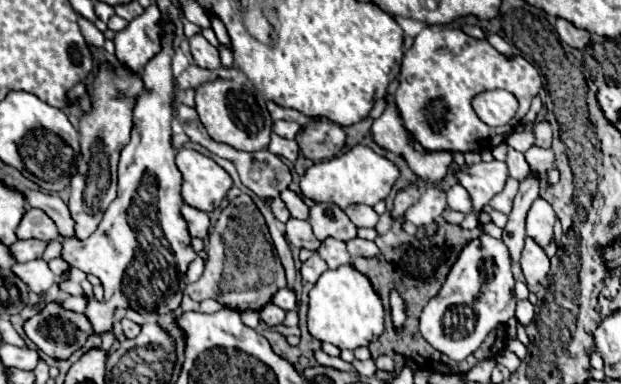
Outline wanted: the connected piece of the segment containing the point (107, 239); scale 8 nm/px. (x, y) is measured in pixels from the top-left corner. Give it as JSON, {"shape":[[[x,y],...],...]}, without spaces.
{"shape":[[[163,28],[163,50],[161,50],[161,54],[157,54],[155,58],[151,58],[149,64],[147,64],[145,70],[143,70],[145,92],[137,98],[137,104],[135,104],[135,110],[133,110],[133,134],[131,134],[131,142],[129,142],[129,144],[123,148],[123,152],[121,152],[117,198],[109,204],[109,208],[105,210],[105,216],[103,216],[101,224],[97,226],[97,230],[95,230],[89,238],[85,238],[85,240],[77,240],[77,238],[67,238],[67,240],[63,240],[63,252],[61,252],[61,258],[63,258],[71,268],[79,268],[79,270],[83,270],[83,272],[87,272],[87,274],[95,274],[95,276],[103,282],[103,288],[105,288],[105,300],[103,300],[103,302],[89,302],[87,308],[85,308],[87,320],[91,322],[91,326],[93,326],[93,330],[95,330],[97,336],[101,336],[101,334],[113,330],[113,312],[115,312],[115,308],[117,308],[117,306],[129,306],[129,298],[127,298],[127,294],[135,294],[135,296],[137,296],[137,290],[139,290],[139,298],[143,300],[143,302],[139,304],[143,312],[155,312],[155,310],[159,310],[161,314],[165,314],[165,312],[175,310],[175,308],[181,304],[183,286],[185,286],[185,282],[183,282],[183,278],[185,278],[185,270],[187,270],[189,262],[195,260],[195,256],[197,256],[197,254],[193,252],[193,248],[189,248],[189,232],[185,230],[185,220],[181,218],[181,212],[179,212],[183,198],[181,198],[181,174],[179,174],[179,170],[177,170],[177,166],[175,166],[175,150],[173,150],[173,146],[171,146],[171,118],[173,118],[173,108],[171,108],[171,98],[169,98],[169,92],[173,90],[171,56],[173,56],[173,48],[171,48],[171,28]]]}

